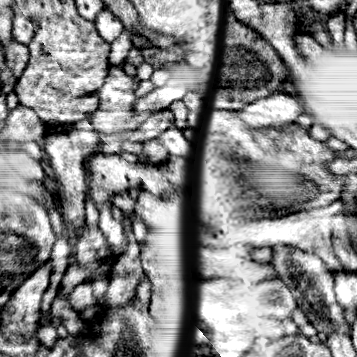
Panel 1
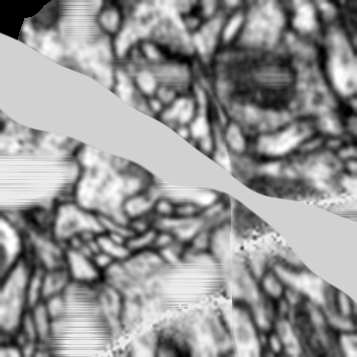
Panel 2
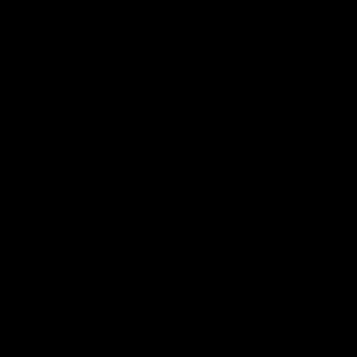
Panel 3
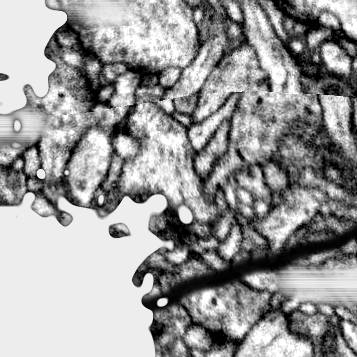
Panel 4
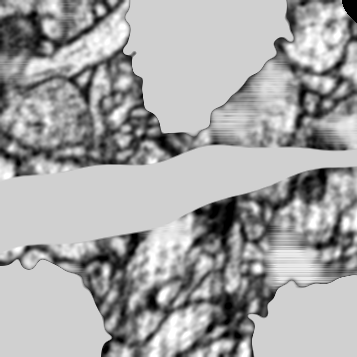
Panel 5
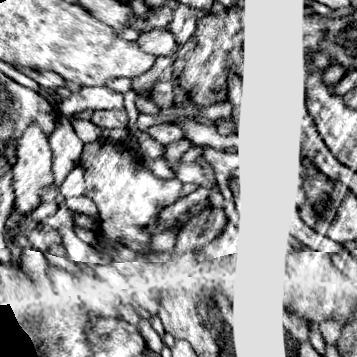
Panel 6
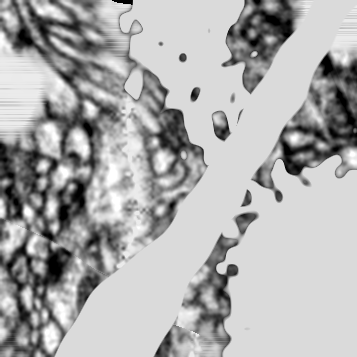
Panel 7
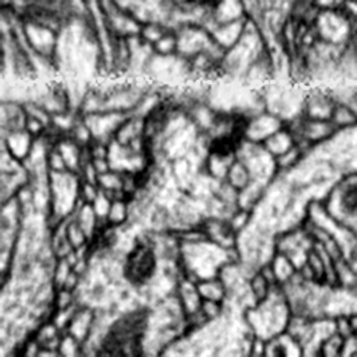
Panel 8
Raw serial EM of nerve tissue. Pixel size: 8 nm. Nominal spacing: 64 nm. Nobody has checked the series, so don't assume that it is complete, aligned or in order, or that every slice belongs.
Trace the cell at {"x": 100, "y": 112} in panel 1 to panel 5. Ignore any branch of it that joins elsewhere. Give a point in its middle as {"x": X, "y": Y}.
{"x": 158, "y": 259}

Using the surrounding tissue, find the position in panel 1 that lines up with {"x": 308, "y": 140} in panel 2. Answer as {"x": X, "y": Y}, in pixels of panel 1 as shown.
{"x": 282, "y": 125}

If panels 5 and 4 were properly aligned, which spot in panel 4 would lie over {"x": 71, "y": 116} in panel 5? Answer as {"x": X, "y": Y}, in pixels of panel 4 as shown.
{"x": 268, "y": 121}

